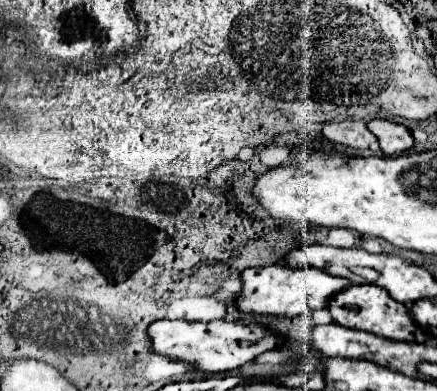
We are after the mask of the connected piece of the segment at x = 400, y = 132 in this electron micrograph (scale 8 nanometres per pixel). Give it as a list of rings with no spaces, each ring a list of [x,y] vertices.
[[[371,120],[367,126],[377,136],[379,146],[385,152],[385,156],[407,154],[415,144],[409,128],[401,124],[395,124],[389,120]]]

